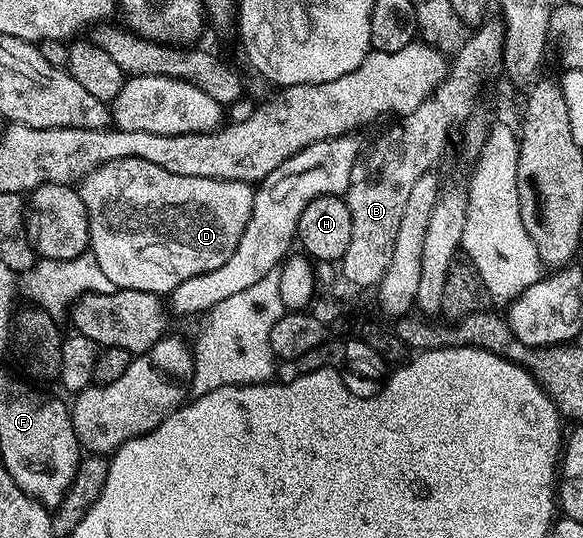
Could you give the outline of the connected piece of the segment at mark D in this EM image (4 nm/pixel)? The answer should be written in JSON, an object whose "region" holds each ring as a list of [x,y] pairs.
{"region":[[[128,157],[108,161],[79,181],[89,219],[91,255],[116,288],[169,295],[185,279],[223,267],[231,258],[251,218],[254,190],[248,181],[175,175],[155,163],[147,163],[147,159]]]}

